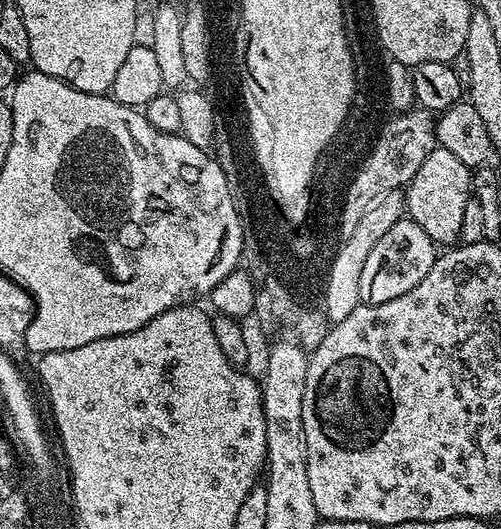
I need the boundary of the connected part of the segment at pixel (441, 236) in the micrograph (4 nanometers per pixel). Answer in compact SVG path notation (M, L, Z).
M436 147L423 160L419 171L404 190L408 220L419 223L419 227L423 227L423 231L427 231L427 235L438 246L452 246L461 236L463 211L467 211L467 203L471 199L469 177L471 170L459 163L459 159L451 155L451 151Z

